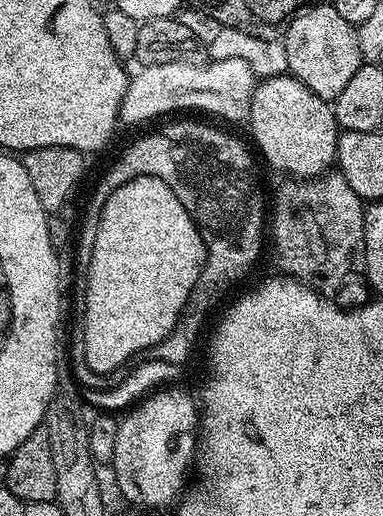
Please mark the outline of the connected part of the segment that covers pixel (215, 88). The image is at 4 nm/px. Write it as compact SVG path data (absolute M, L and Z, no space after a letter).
M243 59L204 60L198 66L198 61L184 60L181 62L166 62L143 66L140 74L130 75L127 91L119 109L119 122L122 125L135 126L138 122L147 122L158 114L171 114L174 110L200 110L203 114L216 114L227 122L239 122L248 117L251 112L251 97L257 85L256 67Z

